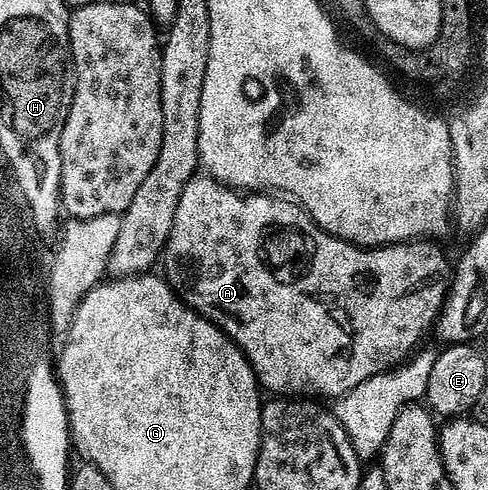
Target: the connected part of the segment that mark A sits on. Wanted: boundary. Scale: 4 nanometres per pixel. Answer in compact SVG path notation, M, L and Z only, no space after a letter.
M197 176L192 181L186 184L186 188L182 192L182 200L178 204L176 209L176 222L172 226L172 236L166 247L168 258L168 274L166 273L167 281L173 284L179 284L184 277L187 276L188 270L192 270L192 298L190 297L190 305L196 313L201 314L203 318L207 318L208 321L213 322L216 326L220 327L233 342L239 346L241 352L244 353L244 357L252 363L252 370L256 374L257 383L265 391L268 390L269 395L283 396L288 400L325 400L324 398L332 398L331 400L339 400L344 395L349 394L354 388L358 388L358 384L362 384L366 380L371 378L378 378L382 374L387 374L389 370L395 370L401 364L407 363L409 359L413 357L412 353L416 350L416 345L424 338L424 333L431 331L437 320L440 319L440 314L444 311L444 302L448 299L448 291L452 289L452 275L454 273L453 263L448 263L448 258L439 250L437 243L432 240L413 240L407 244L397 244L394 246L377 246L375 248L361 248L359 246L352 245L351 242L343 242L340 238L334 238L332 235L327 234L324 229L317 226L316 221L308 215L308 211L303 206L297 204L295 201L289 200L284 196L272 196L276 198L267 198L264 194L256 194L253 198L244 198L248 196L241 196L237 191L227 187L222 182L216 181L211 176Z

